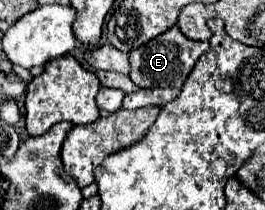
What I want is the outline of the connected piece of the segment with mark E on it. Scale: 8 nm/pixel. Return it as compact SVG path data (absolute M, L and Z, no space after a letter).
M177 26L169 28L161 36L153 38L145 46L133 50L129 54L131 58L131 80L139 88L183 88L185 80L189 78L197 58L209 50L209 42L197 42L187 38Z

